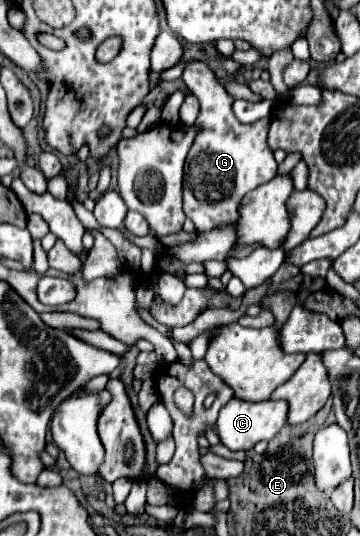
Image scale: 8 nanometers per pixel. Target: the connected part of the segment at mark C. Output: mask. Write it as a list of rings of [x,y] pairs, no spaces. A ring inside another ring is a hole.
[[[233,398],[229,400],[217,420],[217,434],[221,442],[231,448],[231,450],[251,450],[257,442],[261,440],[273,440],[279,430],[287,424],[287,414],[289,414],[289,404],[285,400],[265,400],[265,402],[247,402]]]

